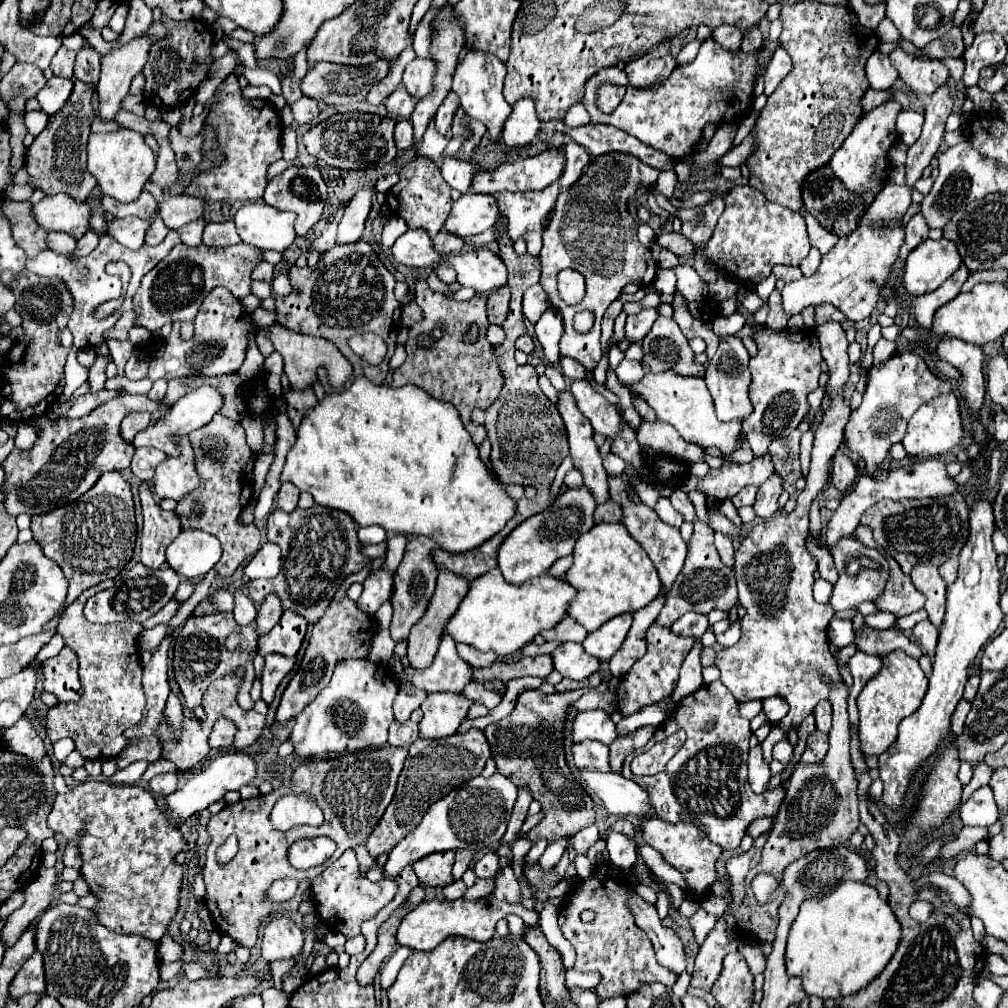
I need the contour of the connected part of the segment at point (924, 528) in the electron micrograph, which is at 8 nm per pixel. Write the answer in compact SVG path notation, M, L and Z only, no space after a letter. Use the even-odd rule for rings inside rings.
M952 493L952 497L930 499L882 499L862 515L860 523L872 529L874 541L888 555L892 555L908 575L916 563L940 567L940 563L944 563L948 557L958 557L968 539L968 505L960 493Z

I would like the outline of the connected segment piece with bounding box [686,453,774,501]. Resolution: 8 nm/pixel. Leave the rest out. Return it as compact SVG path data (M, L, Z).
M766 453L764 457L756 457L750 463L734 463L726 459L722 467L710 469L700 479L688 479L686 485L692 485L692 489L700 491L706 497L726 501L726 499L732 499L740 489L748 485L760 487L772 473L774 473L774 467Z

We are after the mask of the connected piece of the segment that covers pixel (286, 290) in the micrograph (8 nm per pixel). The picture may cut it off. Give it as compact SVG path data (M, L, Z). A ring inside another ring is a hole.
M281 274L272 280L272 288L278 296L287 296L293 291L286 274Z

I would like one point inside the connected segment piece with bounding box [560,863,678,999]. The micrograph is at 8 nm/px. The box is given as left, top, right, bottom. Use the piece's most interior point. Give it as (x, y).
(611, 944)

